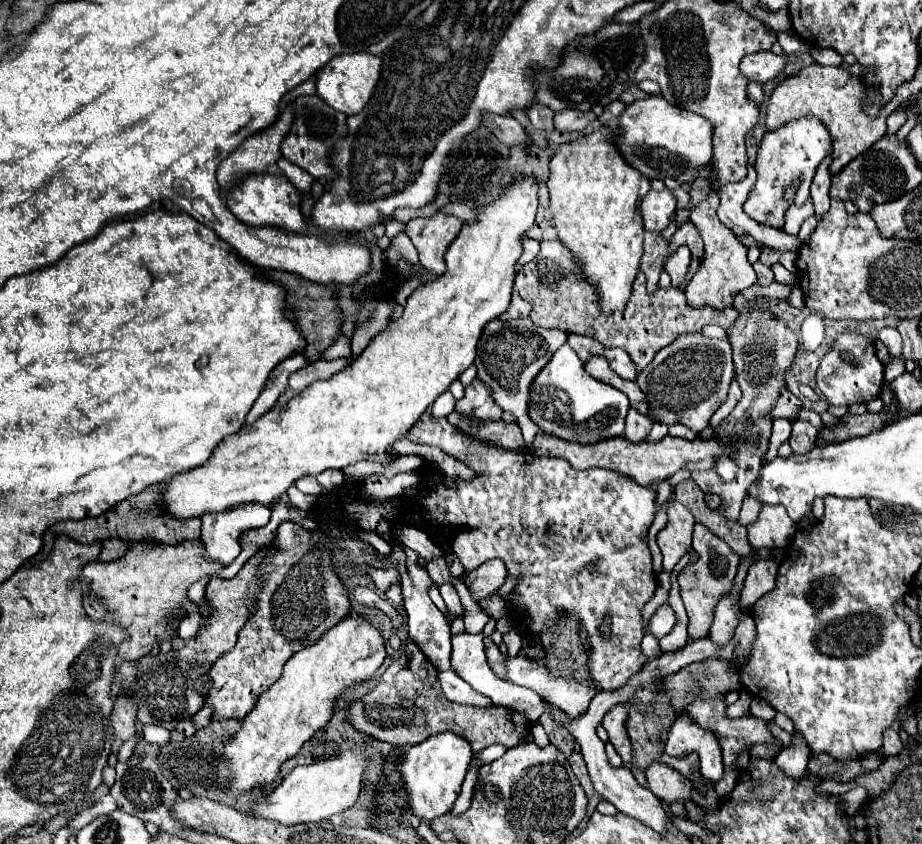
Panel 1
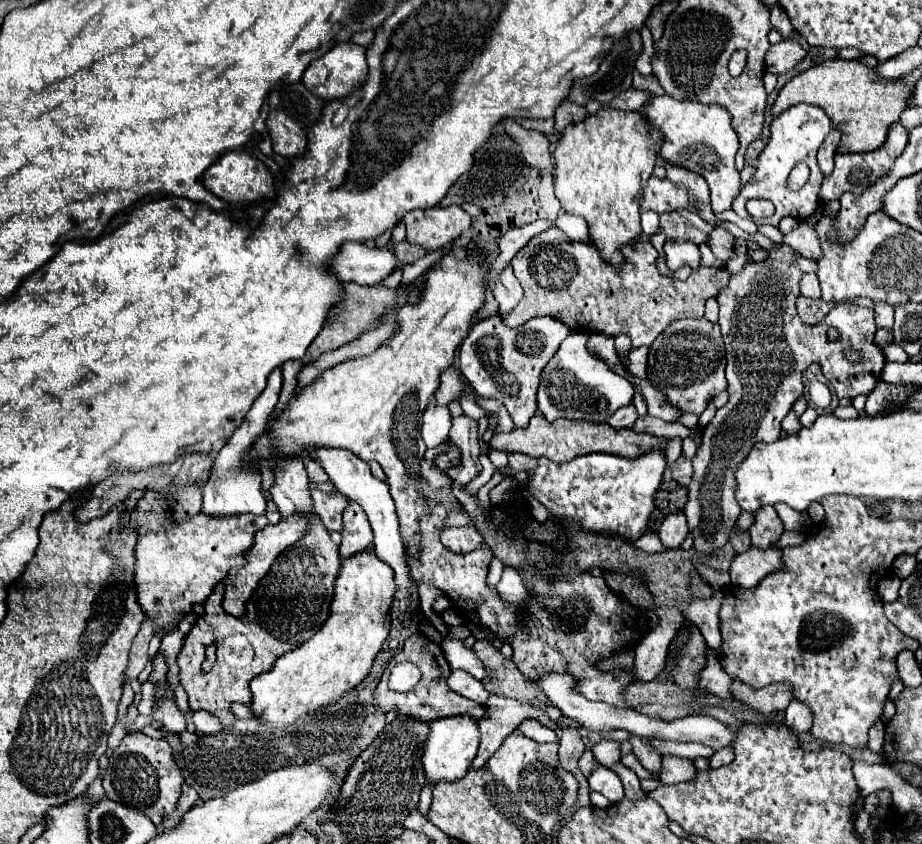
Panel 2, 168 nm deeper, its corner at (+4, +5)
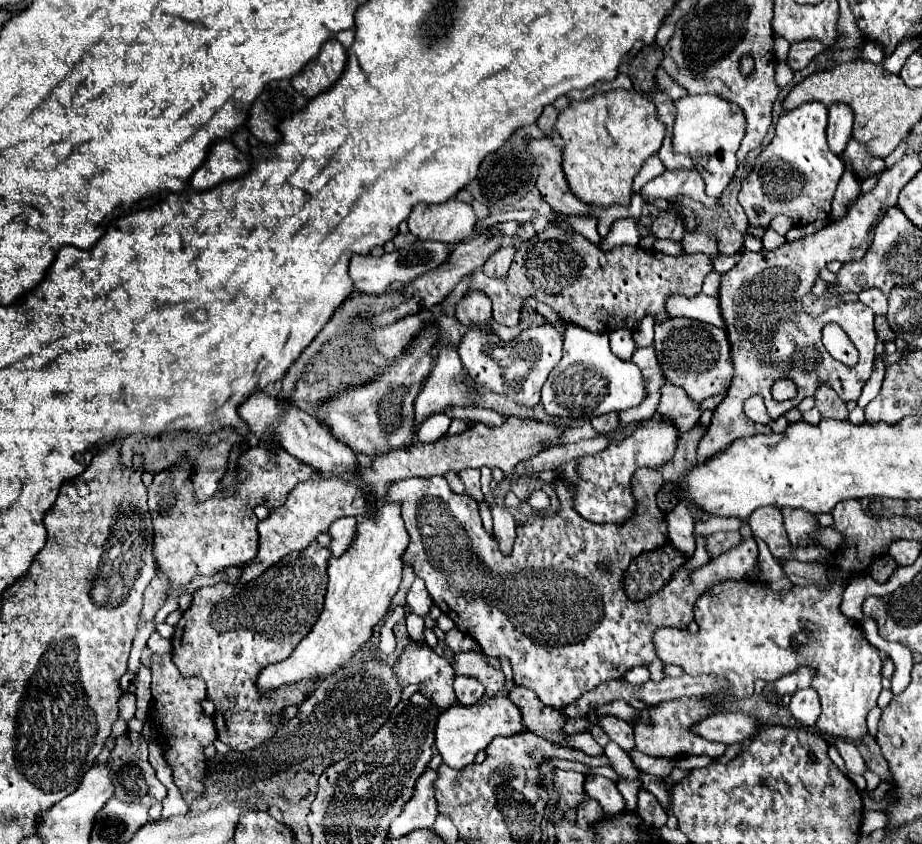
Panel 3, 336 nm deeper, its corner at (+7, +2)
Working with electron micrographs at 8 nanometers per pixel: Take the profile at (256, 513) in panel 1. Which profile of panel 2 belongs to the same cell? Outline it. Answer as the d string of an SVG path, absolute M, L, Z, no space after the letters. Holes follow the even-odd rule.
M275 368L269 374L265 390L259 394L259 398L253 402L251 410L247 412L243 424L233 432L229 442L217 454L215 464L213 464L213 472L211 472L213 476L201 490L203 492L203 510L201 510L203 514L215 516L215 518L241 516L241 514L265 514L265 496L261 494L261 476L257 476L257 472L251 470L251 466L247 464L247 452L251 450L253 440L259 434L263 434L267 420L279 402L281 384L283 384L281 368Z

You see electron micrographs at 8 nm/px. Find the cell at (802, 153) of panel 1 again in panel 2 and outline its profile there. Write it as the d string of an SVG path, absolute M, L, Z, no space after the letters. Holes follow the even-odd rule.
M795 104L791 108L787 108L785 112L781 112L779 116L775 116L773 124L771 124L771 136L769 136L769 142L765 146L765 150L759 154L759 164L757 164L757 172L753 174L753 178L741 188L741 194L739 198L733 202L733 210L741 216L741 218L749 218L753 220L757 226L761 224L771 224L771 226L777 226L781 218L785 216L793 216L797 220L805 220L809 218L809 214L813 214L813 210L817 208L819 204L819 198L817 198L817 186L821 184L821 170L817 166L817 150L821 146L821 142L827 138L831 130L831 120L829 116L819 108L819 106L813 106L813 104ZM797 162L805 162L809 168L811 168L811 176L807 180L807 184L799 190L799 192L791 192L785 188L785 180L791 172L791 168L797 164ZM751 198L767 198L775 204L775 214L769 216L769 218L753 218L745 204L747 200Z

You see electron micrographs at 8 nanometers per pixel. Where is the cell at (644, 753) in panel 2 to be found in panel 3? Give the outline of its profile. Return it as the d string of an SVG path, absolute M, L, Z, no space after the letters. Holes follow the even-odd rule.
M600 715L598 717L598 725L624 751L634 749L634 733L632 733L632 725L630 723L626 723L624 719L618 719L614 715Z

